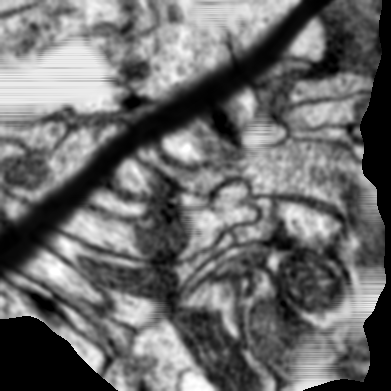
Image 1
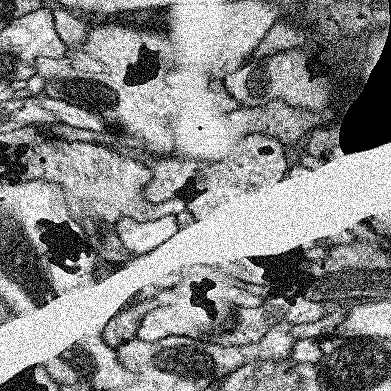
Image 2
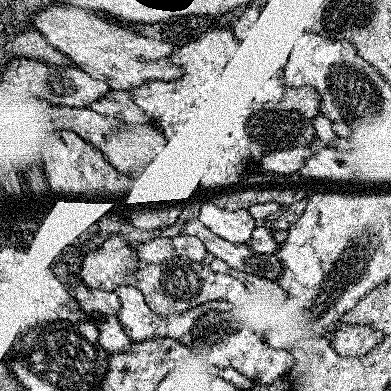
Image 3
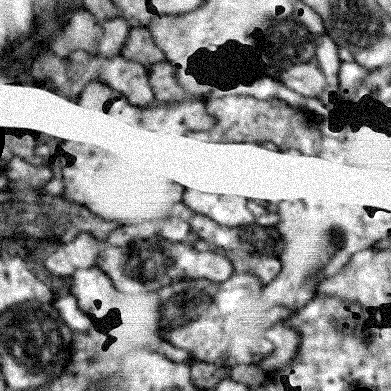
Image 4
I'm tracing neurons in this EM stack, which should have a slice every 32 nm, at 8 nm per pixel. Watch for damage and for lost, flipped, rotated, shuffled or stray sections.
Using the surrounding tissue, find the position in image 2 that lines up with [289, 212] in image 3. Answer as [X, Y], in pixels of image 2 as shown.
[81, 205]

